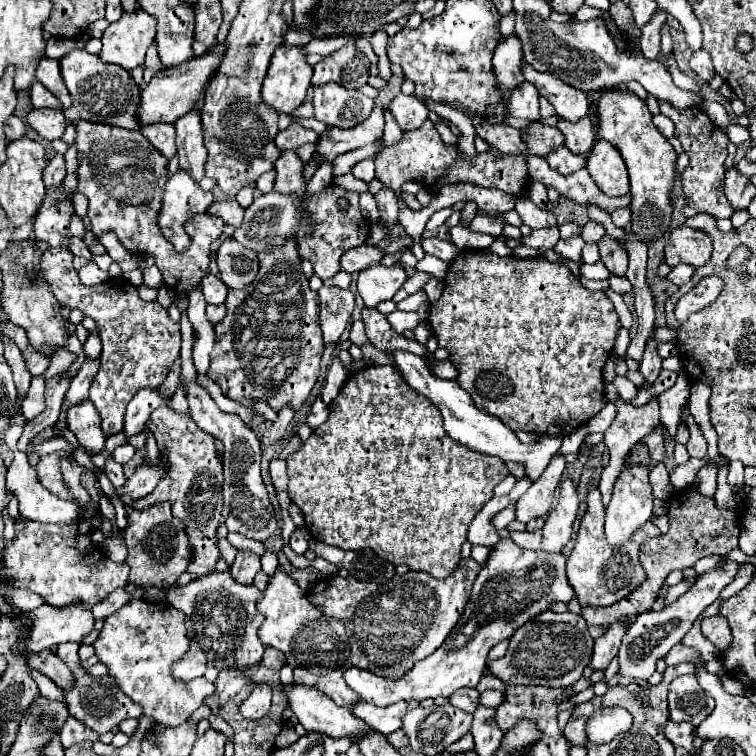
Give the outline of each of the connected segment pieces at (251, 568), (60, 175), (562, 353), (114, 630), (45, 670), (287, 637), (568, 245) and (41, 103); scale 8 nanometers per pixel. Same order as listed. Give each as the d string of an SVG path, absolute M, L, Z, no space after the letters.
M240 550L234 564L230 566L230 574L236 582L240 584L252 584L254 582L254 576L260 572L262 564L260 564L260 558L250 552L250 550Z
M56 154L48 162L48 166L44 170L44 184L46 184L48 190L56 190L64 182L64 178L66 178L66 162L64 162L64 156L62 154Z
M464 252L456 262L450 262L450 274L444 280L444 292L442 298L432 304L430 314L428 314L428 326L432 328L434 336L438 336L438 344L450 352L450 360L458 368L458 382L468 390L472 396L474 404L478 410L492 414L500 418L508 428L512 430L524 430L532 434L542 434L542 436L570 436L574 430L578 430L582 424L586 424L592 416L596 416L602 410L602 392L604 392L604 380L602 380L602 368L606 360L612 356L612 346L614 346L614 336L616 330L620 328L618 314L608 300L604 292L592 292L584 288L570 272L568 266L564 264L552 264L546 258L500 258L496 254L484 254L484 252Z
M132 600L126 606L122 606L118 612L108 616L104 620L104 628L96 642L92 644L96 648L96 656L102 664L108 668L108 676L116 680L116 686L130 696L136 704L142 706L144 716L156 718L164 726L180 726L186 722L186 718L202 706L202 700L208 694L214 694L214 684L210 684L206 678L196 678L190 682L182 682L172 678L170 668L172 664L186 654L188 650L188 636L184 630L184 614L170 606L168 602L148 602L148 600Z
M42 650L40 654L36 654L36 658L32 658L32 668L48 676L62 690L68 690L74 686L72 670L50 650Z
M278 568L274 576L270 576L264 598L258 602L258 610L266 616L264 624L258 630L260 642L264 646L280 650L292 668L314 668L316 672L330 672L342 668L348 660L350 648L342 622L324 618L324 614L320 614L320 610L316 610L316 606L308 602L306 594L282 568Z
M574 234L570 238L560 238L558 244L554 246L554 252L562 254L564 258L574 260L576 264L582 264L582 260L580 260L582 246L584 246L584 238L580 234Z
M38 80L30 88L30 96L32 96L34 108L62 108L60 100L48 88L44 88Z

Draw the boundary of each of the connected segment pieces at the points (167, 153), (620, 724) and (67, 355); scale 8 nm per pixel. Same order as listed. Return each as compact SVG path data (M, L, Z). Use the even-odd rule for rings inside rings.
M156 124L156 126L144 126L140 130L148 142L166 158L170 160L176 154L176 144L174 144L174 126L172 124Z
M604 708L596 710L586 724L586 732L594 744L610 742L608 738L626 732L632 726L632 716L624 708Z
M58 348L51 358L50 365L45 372L46 380L65 372L76 360L77 356L64 348Z

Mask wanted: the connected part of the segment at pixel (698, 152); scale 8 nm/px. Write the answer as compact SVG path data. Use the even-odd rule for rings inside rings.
M660 102L660 110L664 116L668 116L674 126L676 126L676 138L682 142L684 152L690 156L688 166L682 172L682 188L684 188L684 196L686 196L686 208L684 214L686 216L694 216L694 214L710 214L714 218L730 218L734 214L728 198L724 196L724 174L726 174L726 166L724 160L728 156L728 138L722 132L722 128L718 128L698 106L696 108L686 108L686 110L678 110L674 108L670 102Z

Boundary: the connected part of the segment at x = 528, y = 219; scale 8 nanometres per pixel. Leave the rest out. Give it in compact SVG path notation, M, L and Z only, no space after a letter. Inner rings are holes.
M518 200L518 202L516 202L516 212L522 216L524 224L528 224L532 230L558 226L556 216L554 216L552 212L540 210L540 208L538 208L536 204L532 204L530 200Z

